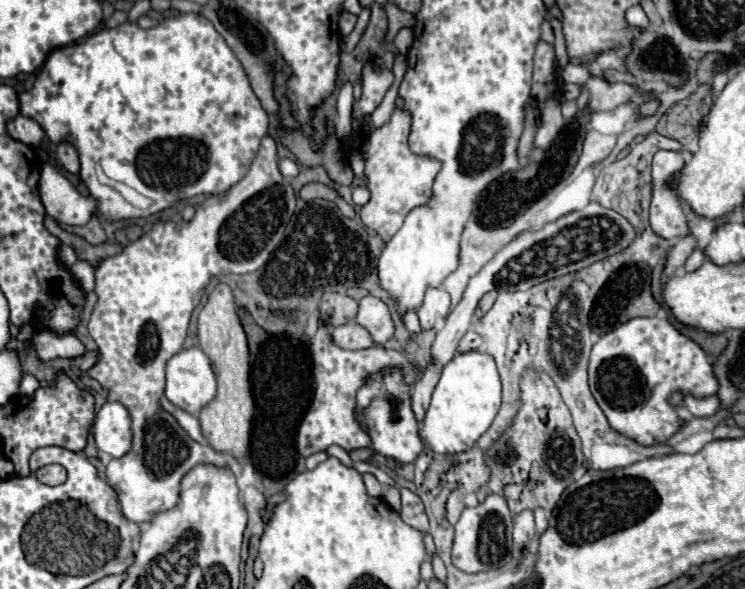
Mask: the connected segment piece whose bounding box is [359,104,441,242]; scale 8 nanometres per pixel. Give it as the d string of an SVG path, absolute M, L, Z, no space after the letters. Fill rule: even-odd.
M401 104L391 114L389 122L381 128L375 128L361 144L361 152L365 158L365 184L371 190L371 200L361 208L361 222L375 230L383 242L389 242L395 232L401 228L405 216L415 208L423 206L433 196L433 182L437 172L441 170L441 162L431 156L417 156L409 150L409 112L401 108Z

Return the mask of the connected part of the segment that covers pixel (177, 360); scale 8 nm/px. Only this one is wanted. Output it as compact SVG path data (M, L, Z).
M199 346L179 350L167 362L165 396L191 414L199 414L215 398L215 374Z

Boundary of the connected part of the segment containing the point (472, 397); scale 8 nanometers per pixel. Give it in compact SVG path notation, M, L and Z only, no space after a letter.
M483 352L457 354L441 372L431 406L421 422L423 444L437 454L459 454L469 450L487 432L501 408L501 380L495 360Z

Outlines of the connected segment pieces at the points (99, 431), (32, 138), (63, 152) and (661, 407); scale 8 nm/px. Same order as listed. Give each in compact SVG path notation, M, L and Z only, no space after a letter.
M109 400L101 406L91 432L97 450L111 458L121 458L131 450L133 434L129 412L117 400Z
M19 114L15 120L11 120L7 124L7 130L15 140L19 140L23 144L31 144L31 146L39 144L43 140L43 136L45 136L43 128L35 120L31 120L31 118L23 116L23 114Z
M59 142L57 146L57 158L63 164L65 170L69 170L71 174L79 174L79 156L73 144L69 142Z
M663 314L633 318L601 336L591 350L589 386L611 428L641 446L665 444L681 430L683 420L669 402L673 392L707 398L719 390L707 354L691 338L683 336Z

